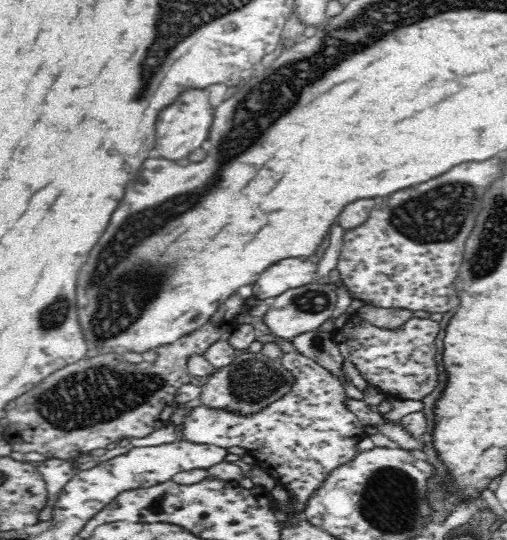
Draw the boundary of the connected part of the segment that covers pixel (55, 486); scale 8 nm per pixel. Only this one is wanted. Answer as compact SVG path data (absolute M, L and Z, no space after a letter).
M59 458L45 459L43 464L36 466L47 487L47 504L39 510L40 521L51 518L51 508L55 506L63 487L71 480L75 466L75 463Z

